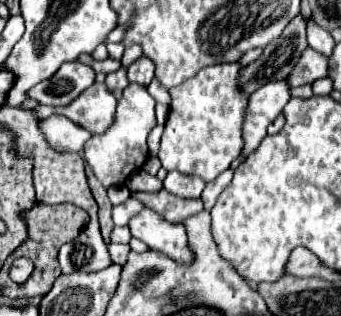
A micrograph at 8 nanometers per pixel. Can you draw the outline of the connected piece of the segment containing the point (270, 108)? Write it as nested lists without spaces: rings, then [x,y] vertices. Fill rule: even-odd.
[[[274,80],[262,88],[258,88],[246,106],[244,124],[242,124],[242,160],[246,160],[266,136],[268,124],[282,112],[282,108],[290,100],[290,90],[286,80]]]

